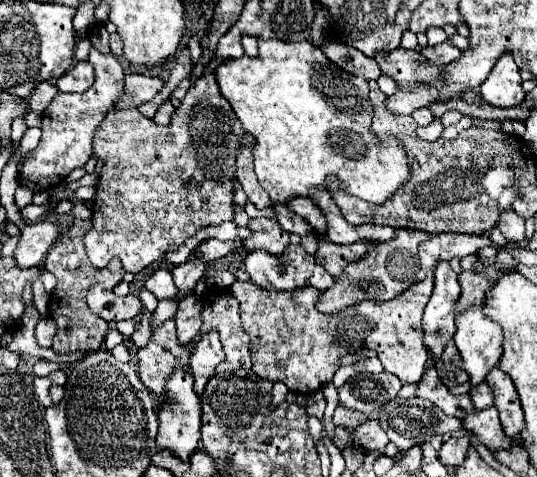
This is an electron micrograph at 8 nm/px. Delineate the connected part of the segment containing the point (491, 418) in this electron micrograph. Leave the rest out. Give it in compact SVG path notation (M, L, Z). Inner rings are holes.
M487 407L477 413L467 413L463 419L463 429L473 431L477 439L487 445L491 451L501 451L501 449L511 449L515 441L507 439L503 433L503 427L499 423L497 407Z

